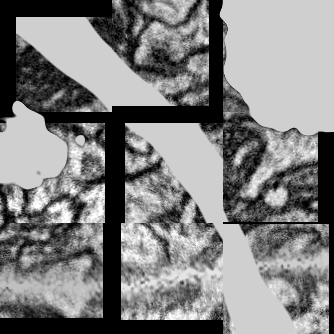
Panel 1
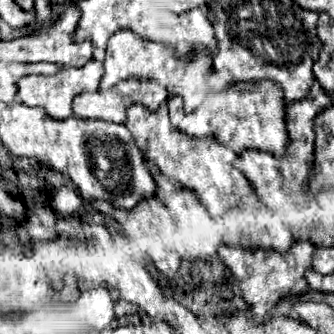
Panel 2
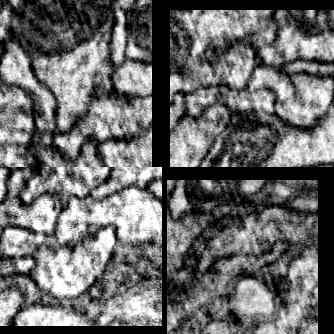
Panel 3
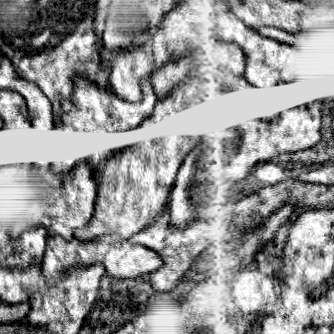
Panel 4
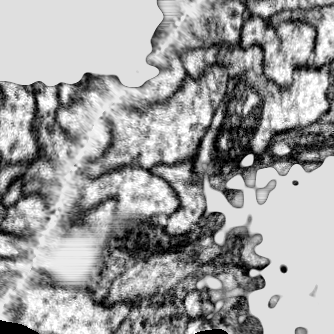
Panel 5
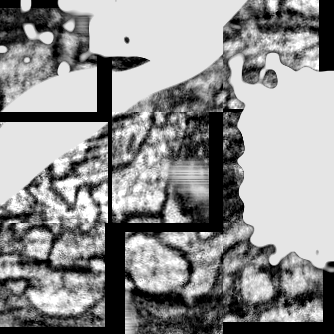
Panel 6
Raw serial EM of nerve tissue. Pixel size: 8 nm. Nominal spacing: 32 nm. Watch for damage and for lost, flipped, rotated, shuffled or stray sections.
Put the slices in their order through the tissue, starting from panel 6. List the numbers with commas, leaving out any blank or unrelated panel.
6, 3, 5, 4, 1, 2

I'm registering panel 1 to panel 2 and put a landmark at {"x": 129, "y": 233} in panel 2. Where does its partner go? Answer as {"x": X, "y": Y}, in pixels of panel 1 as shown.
{"x": 208, "y": 242}

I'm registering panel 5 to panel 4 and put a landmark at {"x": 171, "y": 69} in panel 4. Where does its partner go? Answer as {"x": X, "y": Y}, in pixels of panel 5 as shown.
{"x": 201, "y": 53}

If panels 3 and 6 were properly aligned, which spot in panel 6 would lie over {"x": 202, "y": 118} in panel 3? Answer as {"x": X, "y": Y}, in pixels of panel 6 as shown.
{"x": 166, "y": 124}

